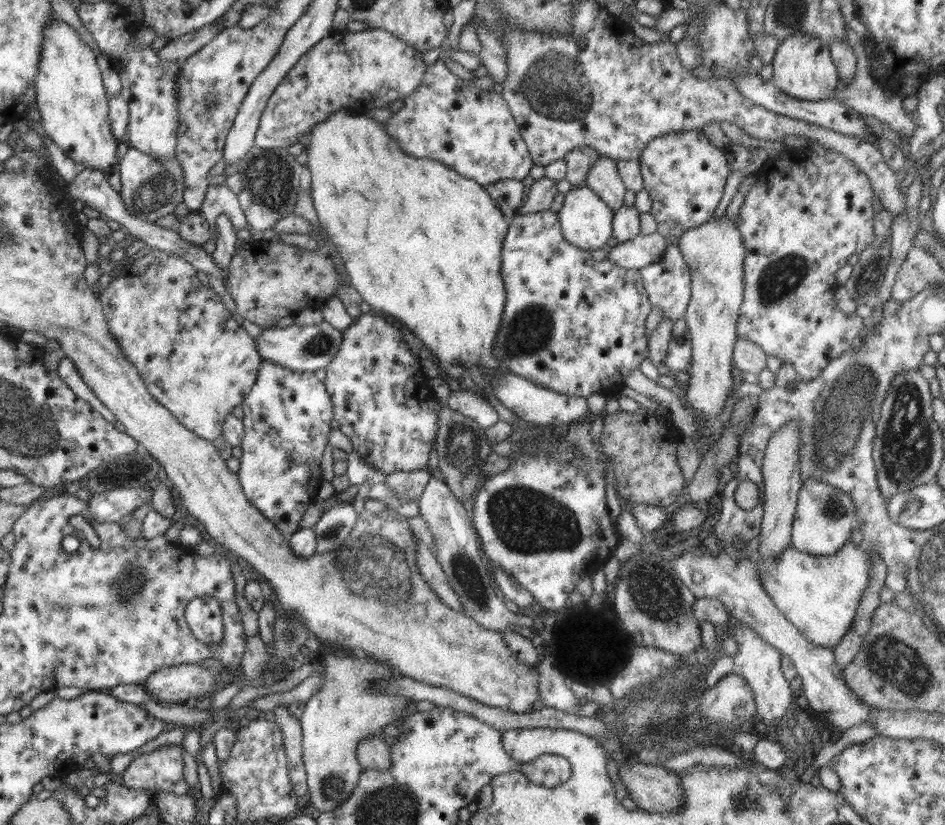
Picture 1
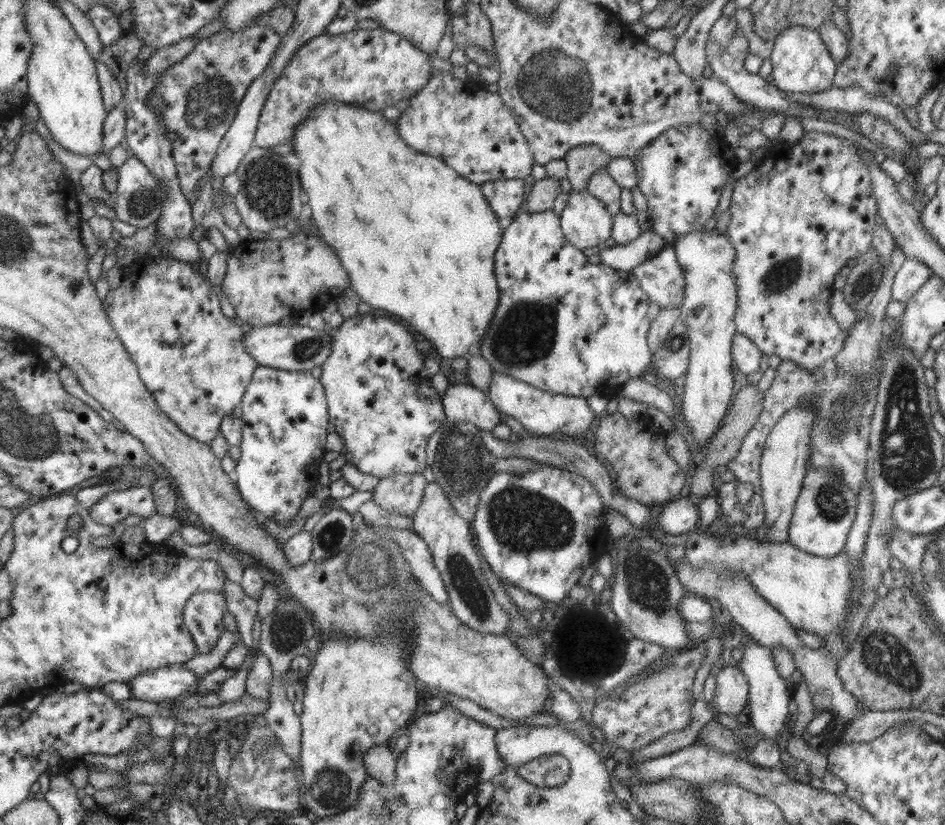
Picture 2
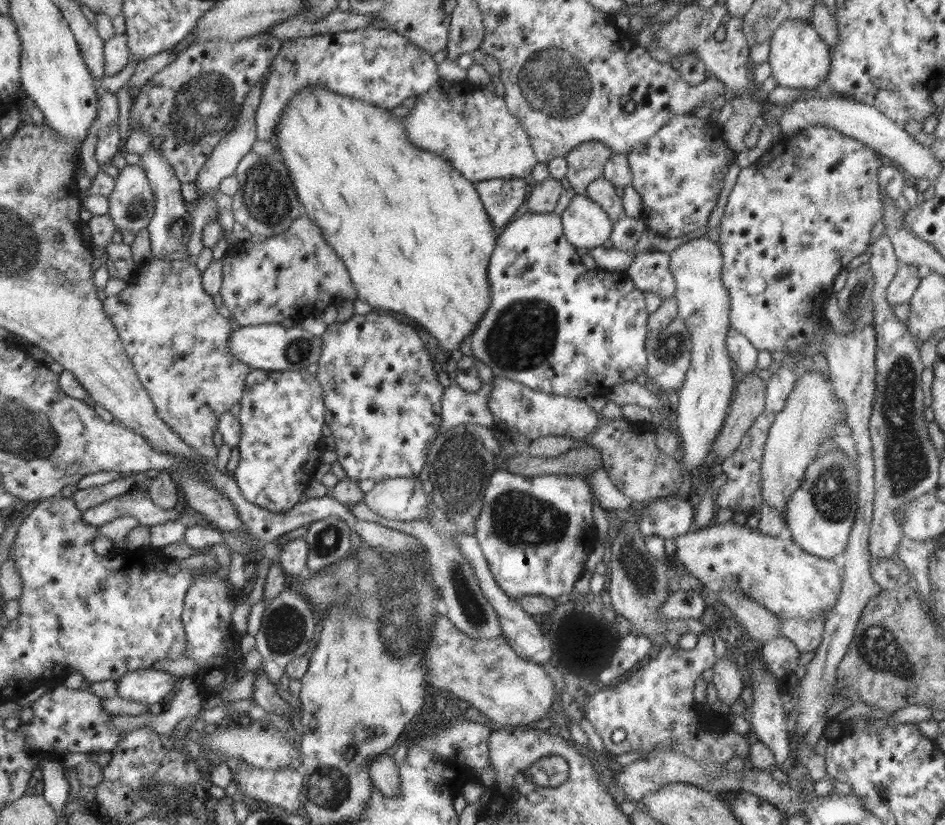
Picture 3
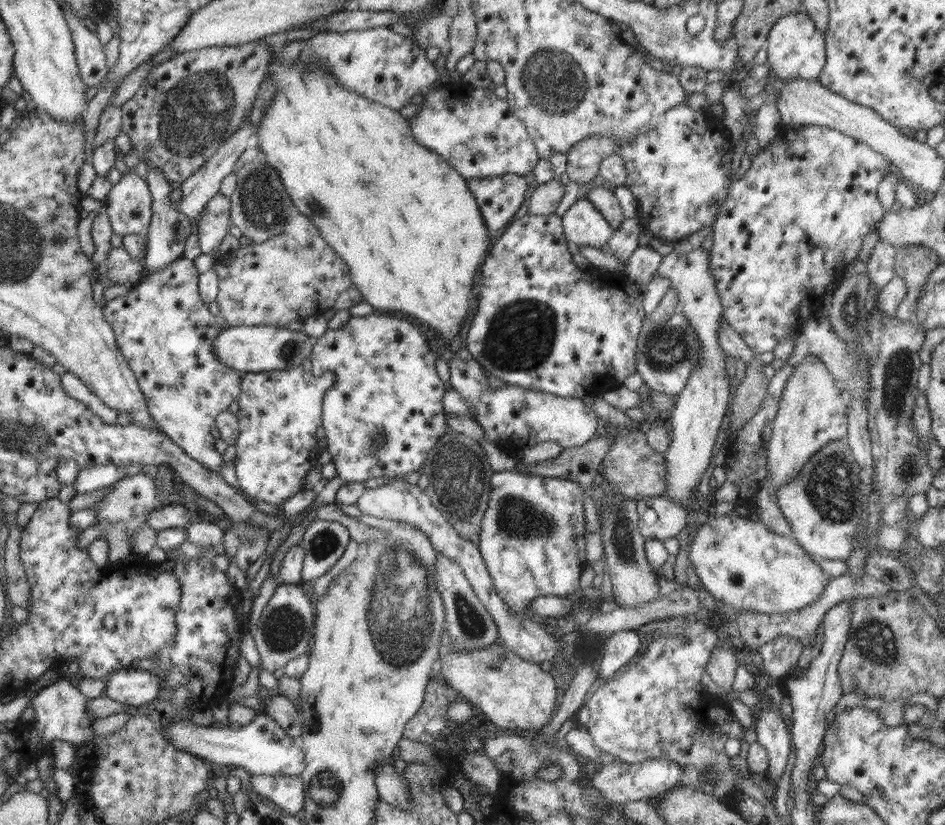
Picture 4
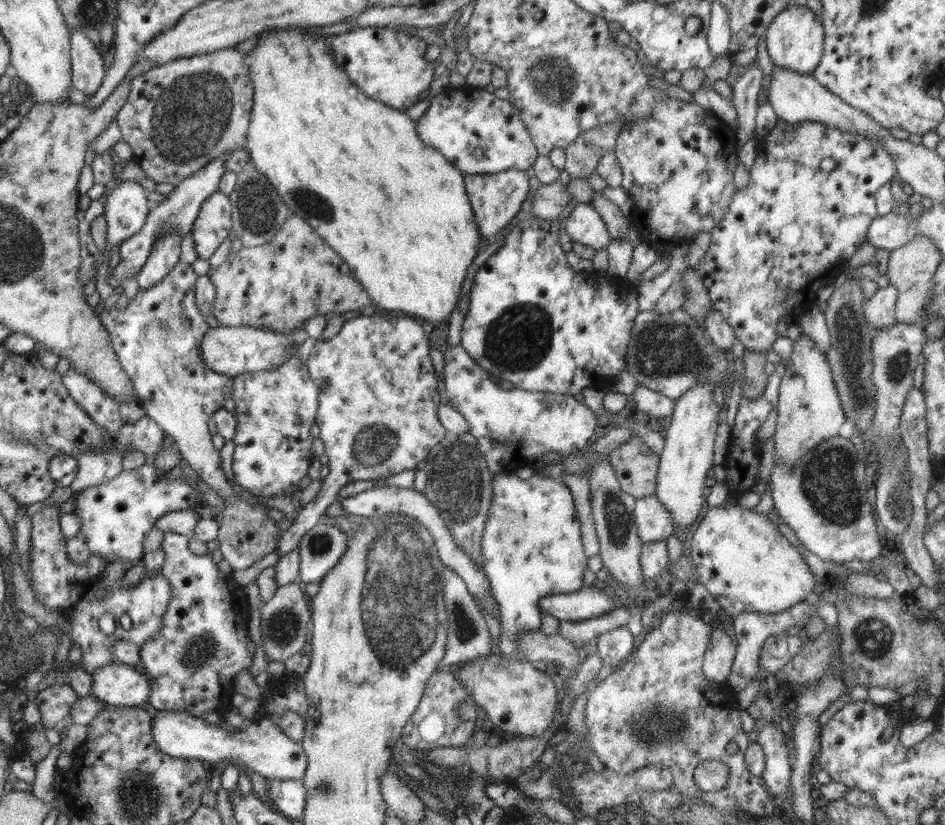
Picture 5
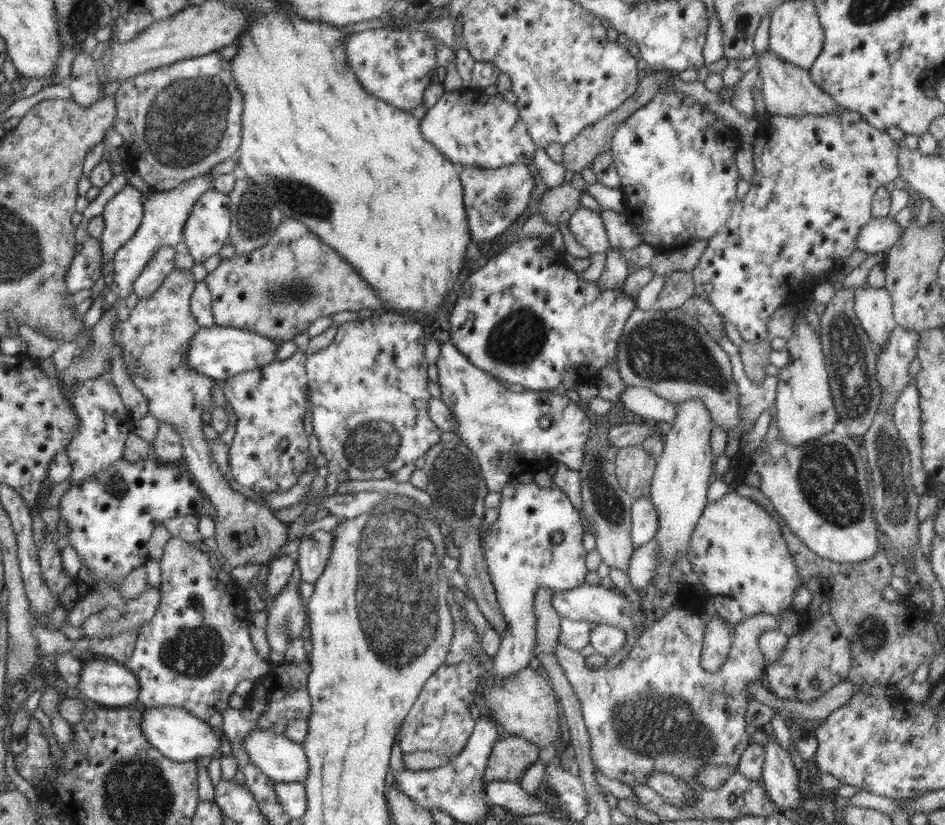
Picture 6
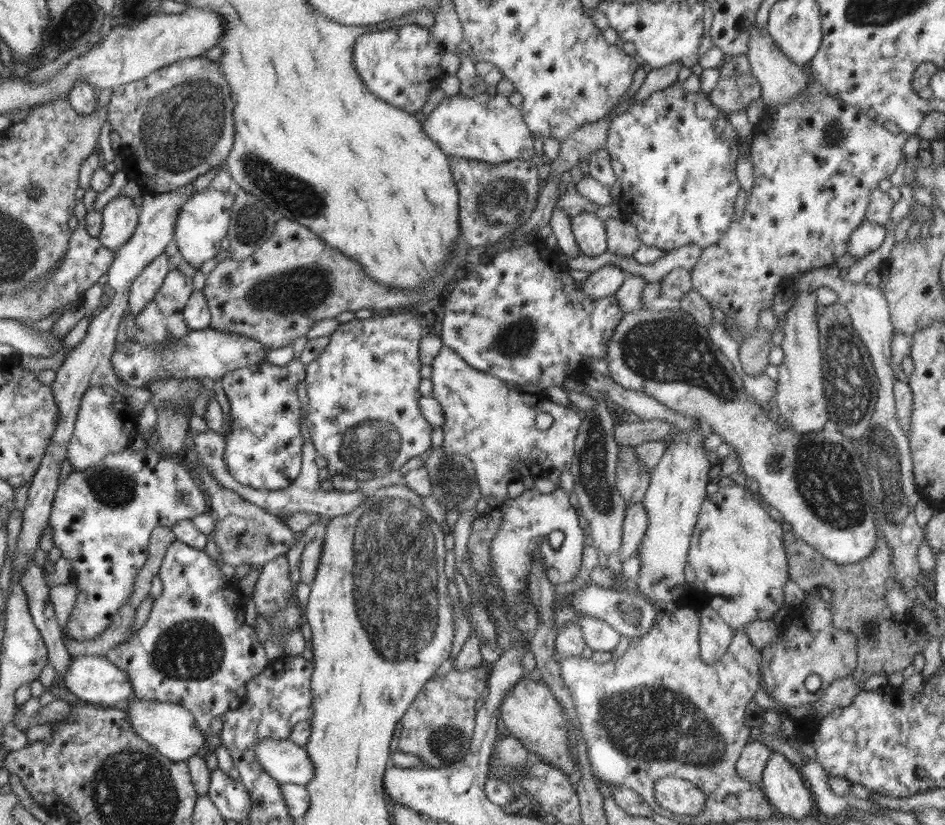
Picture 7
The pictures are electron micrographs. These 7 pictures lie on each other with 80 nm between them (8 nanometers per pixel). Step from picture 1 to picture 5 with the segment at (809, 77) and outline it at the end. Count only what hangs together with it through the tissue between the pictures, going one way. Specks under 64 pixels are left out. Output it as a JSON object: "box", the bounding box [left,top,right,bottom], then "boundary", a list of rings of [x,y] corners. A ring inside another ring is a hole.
{"box":[764,4,824,76],"boundary":[[[791,4],[772,20],[765,34],[764,46],[776,68],[810,76],[824,54],[824,34],[820,18],[812,10],[802,5]]]}

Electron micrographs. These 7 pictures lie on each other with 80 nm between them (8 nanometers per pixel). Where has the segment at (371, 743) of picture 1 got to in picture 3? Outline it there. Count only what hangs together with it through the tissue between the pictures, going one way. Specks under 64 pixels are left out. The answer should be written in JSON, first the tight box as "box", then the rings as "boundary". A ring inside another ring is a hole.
{"box":[368,752,401,796],"boundary":[[[392,752],[373,758],[369,763],[368,772],[373,786],[384,796],[396,796],[401,793],[399,770]]]}

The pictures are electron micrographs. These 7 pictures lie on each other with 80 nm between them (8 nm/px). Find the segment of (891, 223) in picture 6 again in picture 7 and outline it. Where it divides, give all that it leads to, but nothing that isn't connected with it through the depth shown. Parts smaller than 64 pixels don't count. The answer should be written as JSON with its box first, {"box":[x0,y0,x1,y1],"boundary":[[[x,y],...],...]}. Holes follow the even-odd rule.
{"box":[846,221,890,259],"boundary":[[[862,221],[852,232],[846,252],[855,256],[856,259],[874,252],[887,238],[890,226],[880,226],[875,222]]]}

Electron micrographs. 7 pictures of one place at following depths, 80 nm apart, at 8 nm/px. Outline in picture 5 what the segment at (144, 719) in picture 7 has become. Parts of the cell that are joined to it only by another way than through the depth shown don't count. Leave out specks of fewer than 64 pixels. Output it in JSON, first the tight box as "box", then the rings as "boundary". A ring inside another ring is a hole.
{"box":[151,710,307,780],"boundary":[[[156,710],[151,727],[152,738],[159,749],[174,758],[200,759],[210,766],[232,762],[266,778],[276,779],[300,780],[307,770],[307,756],[301,743],[288,738],[278,724],[263,716],[251,721],[244,730],[232,731],[188,713]]]}

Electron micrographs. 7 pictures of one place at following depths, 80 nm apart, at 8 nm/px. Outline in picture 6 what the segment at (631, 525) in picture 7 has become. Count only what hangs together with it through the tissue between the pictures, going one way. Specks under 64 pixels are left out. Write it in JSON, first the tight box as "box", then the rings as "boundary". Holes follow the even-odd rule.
{"box":[630,497,658,548],"boundary":[[[649,497],[636,499],[632,504],[632,532],[630,538],[635,548],[652,541],[658,532],[658,513]]]}

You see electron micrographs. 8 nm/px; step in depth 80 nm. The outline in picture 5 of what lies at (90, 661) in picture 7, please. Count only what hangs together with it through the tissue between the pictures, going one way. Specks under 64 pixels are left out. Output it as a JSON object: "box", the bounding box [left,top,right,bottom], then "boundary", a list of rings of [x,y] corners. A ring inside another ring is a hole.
{"box":[91,663,151,707],"boundary":[[[110,663],[91,675],[91,695],[115,707],[136,707],[151,693],[149,678],[125,663]]]}

